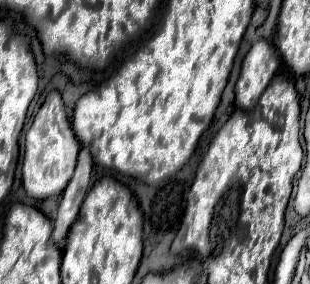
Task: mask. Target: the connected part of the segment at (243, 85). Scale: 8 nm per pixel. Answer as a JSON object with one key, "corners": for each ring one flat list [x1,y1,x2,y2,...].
{"corners":[[259,39,251,45,249,53,243,59,241,75,235,85,235,105,243,111,249,111,257,105,261,93,271,83,275,75,273,59,279,57,275,47,267,39]]}

